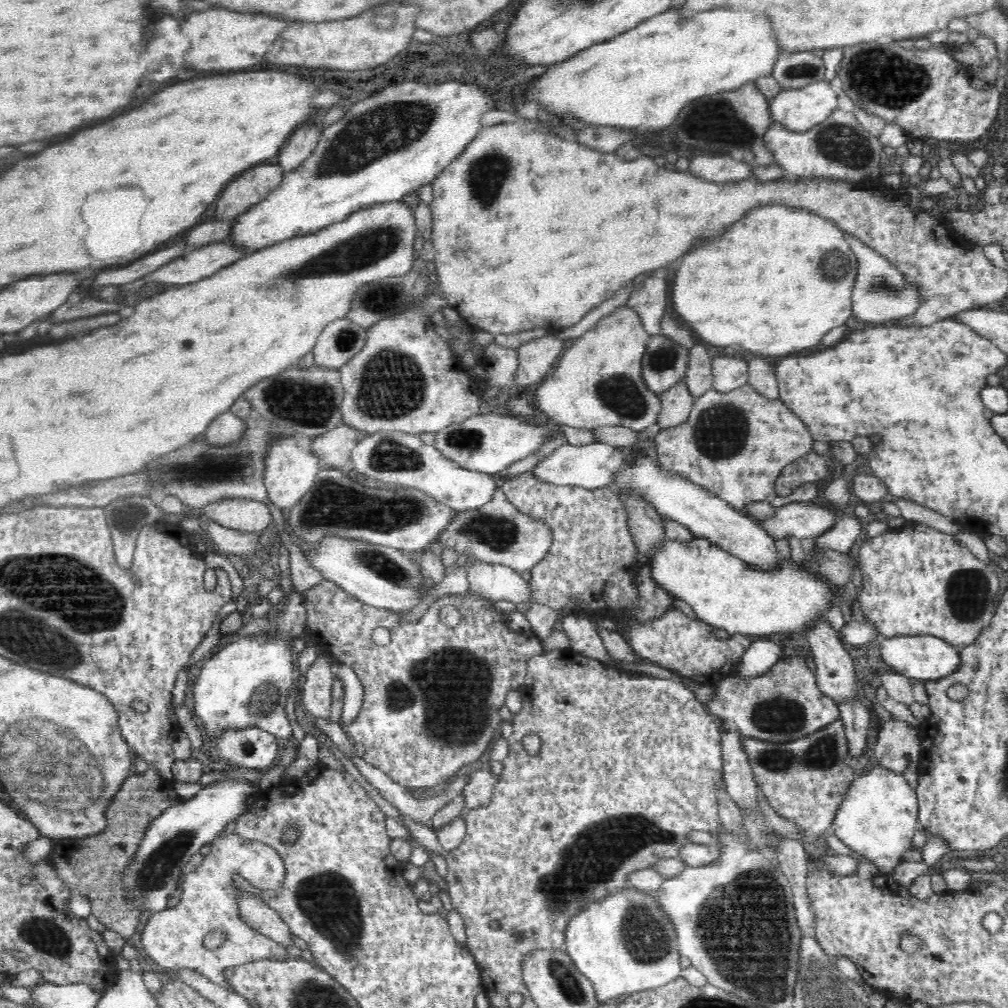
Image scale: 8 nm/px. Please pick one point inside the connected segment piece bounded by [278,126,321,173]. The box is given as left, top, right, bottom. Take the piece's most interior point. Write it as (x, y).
(298, 149)

